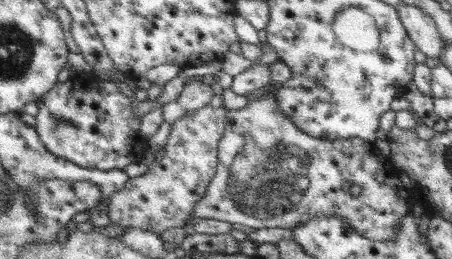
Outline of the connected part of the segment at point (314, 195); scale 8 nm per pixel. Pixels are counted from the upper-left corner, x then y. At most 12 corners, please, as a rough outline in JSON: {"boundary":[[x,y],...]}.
{"boundary":[[275,90],[230,110],[197,217],[291,230],[337,215],[393,241],[401,172],[314,138]]}

